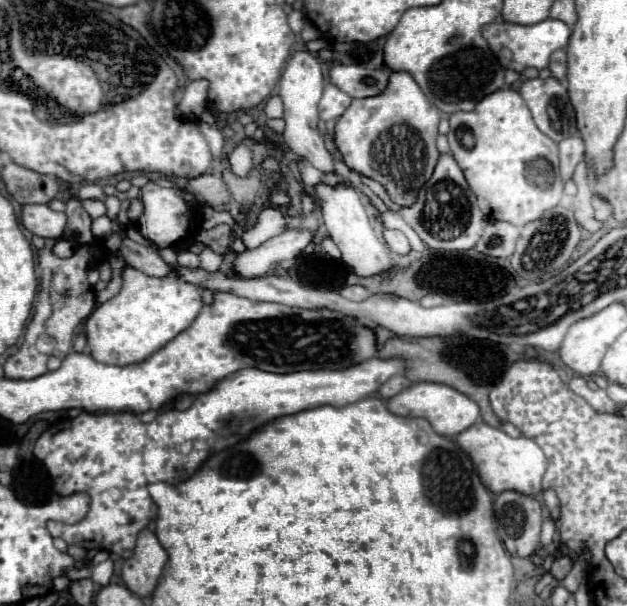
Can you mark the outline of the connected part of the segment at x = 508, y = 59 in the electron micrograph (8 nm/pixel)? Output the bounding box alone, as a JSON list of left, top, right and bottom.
[484,19,570,71]

